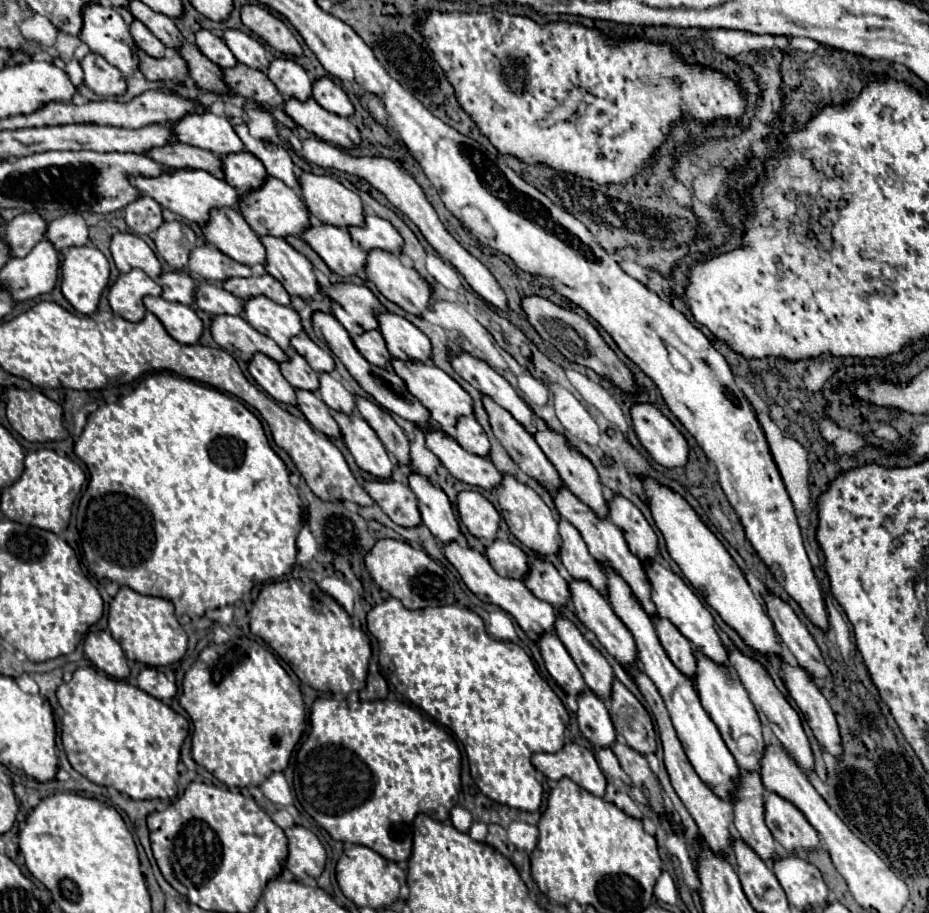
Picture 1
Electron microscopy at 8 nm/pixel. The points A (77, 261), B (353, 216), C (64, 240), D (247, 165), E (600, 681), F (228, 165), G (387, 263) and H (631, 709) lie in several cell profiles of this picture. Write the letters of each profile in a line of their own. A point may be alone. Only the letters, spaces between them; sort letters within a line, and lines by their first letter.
A
B
C
D F
E
G
H

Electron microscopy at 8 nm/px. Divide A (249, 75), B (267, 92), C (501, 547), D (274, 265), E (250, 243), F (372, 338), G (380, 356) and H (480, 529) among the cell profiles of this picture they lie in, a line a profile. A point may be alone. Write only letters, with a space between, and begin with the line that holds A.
A B
C
D
E
F G
H

